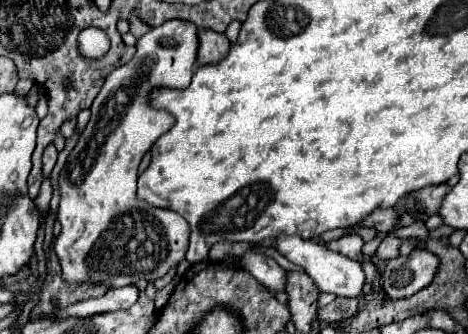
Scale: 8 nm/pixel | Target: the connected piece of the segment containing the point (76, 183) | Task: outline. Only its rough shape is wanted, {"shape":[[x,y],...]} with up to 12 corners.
{"shape":[[167,20],[105,78],[59,176],[67,282],[161,278],[189,224],[137,200],[199,34]]}

